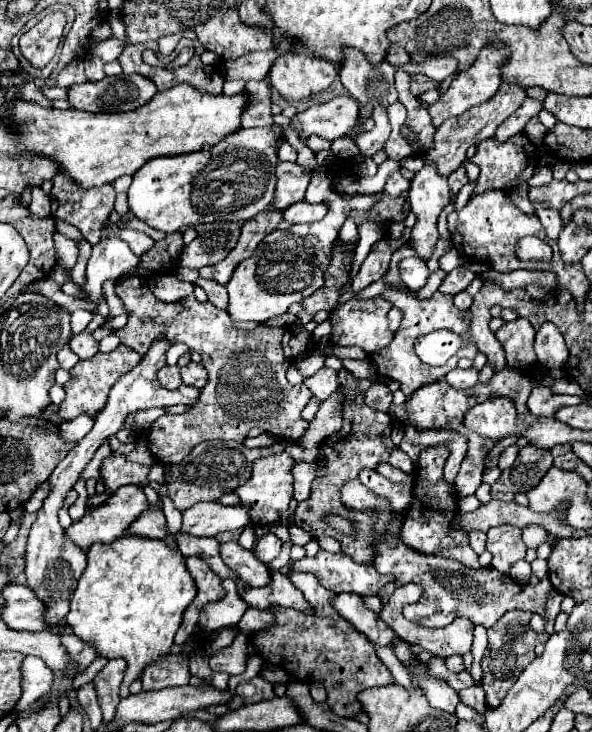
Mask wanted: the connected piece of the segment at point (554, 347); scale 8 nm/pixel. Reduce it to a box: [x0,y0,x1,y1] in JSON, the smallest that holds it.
[536,324,568,370]

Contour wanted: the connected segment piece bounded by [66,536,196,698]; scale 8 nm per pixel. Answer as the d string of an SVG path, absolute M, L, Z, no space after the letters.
M122 536L110 544L90 546L86 556L88 566L82 578L78 580L76 592L70 602L70 612L66 616L66 624L70 626L72 634L76 634L82 642L96 648L98 656L104 656L108 660L126 660L126 674L120 688L120 696L126 698L130 694L130 684L142 676L144 668L170 654L176 630L182 622L182 614L196 596L196 586L184 566L184 556L180 552L172 552L164 544L164 540Z

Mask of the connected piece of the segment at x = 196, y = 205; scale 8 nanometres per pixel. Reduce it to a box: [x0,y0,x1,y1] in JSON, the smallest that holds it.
[128,126,284,232]

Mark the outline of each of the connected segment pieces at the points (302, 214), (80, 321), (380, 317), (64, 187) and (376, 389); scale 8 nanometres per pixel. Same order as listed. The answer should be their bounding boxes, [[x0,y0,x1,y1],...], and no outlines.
[[282,200,328,224],[72,310,92,334],[330,296,394,356],[52,176,116,240],[364,382,392,412]]

